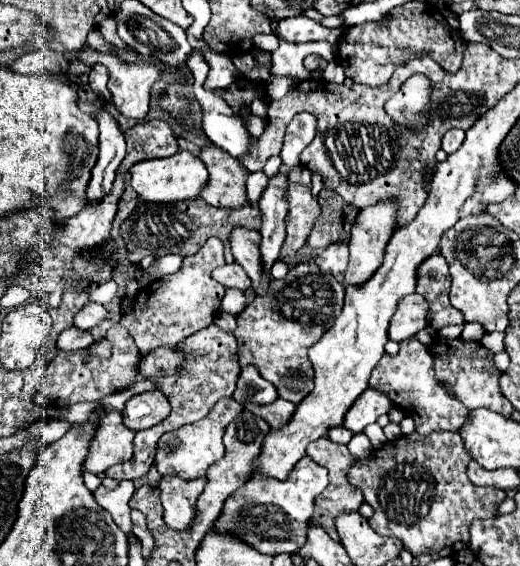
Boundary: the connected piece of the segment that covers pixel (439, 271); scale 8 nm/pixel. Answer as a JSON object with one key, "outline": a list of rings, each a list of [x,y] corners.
{"outline":[[[441,254],[429,256],[417,270],[417,292],[429,302],[429,324],[441,328],[449,324],[465,324],[463,314],[449,304],[451,274]]]}

